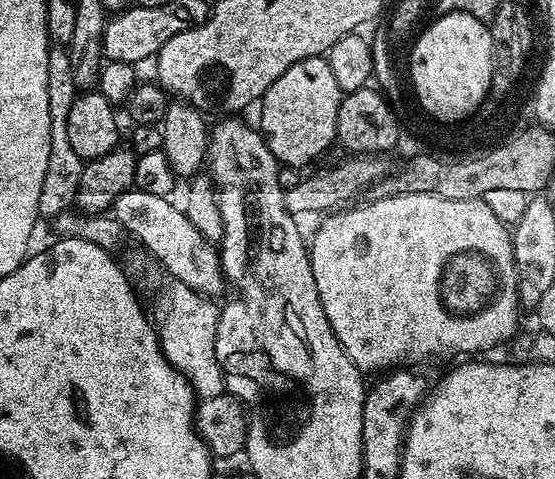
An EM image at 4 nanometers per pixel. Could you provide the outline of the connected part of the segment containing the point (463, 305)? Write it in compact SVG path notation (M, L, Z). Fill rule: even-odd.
M395 193L377 199L370 199L367 205L358 205L355 209L351 207L343 208L341 211L331 212L329 215L323 216L322 222L318 225L318 230L311 236L308 241L310 250L310 262L312 263L312 279L316 279L316 291L320 295L320 307L324 307L324 315L328 315L328 323L332 327L332 331L336 335L336 339L340 343L340 347L344 347L344 351L348 355L348 359L352 359L352 363L357 369L369 371L369 369L382 369L378 371L390 371L395 367L414 367L417 361L430 361L433 357L450 357L453 353L466 353L462 355L482 355L485 349L494 349L497 345L513 342L518 329L518 311L520 312L520 304L518 302L518 281L516 263L513 259L513 239L511 230L504 223L500 223L500 219L496 219L494 214L488 207L488 203L484 199L444 199L440 195L432 195L431 193Z

